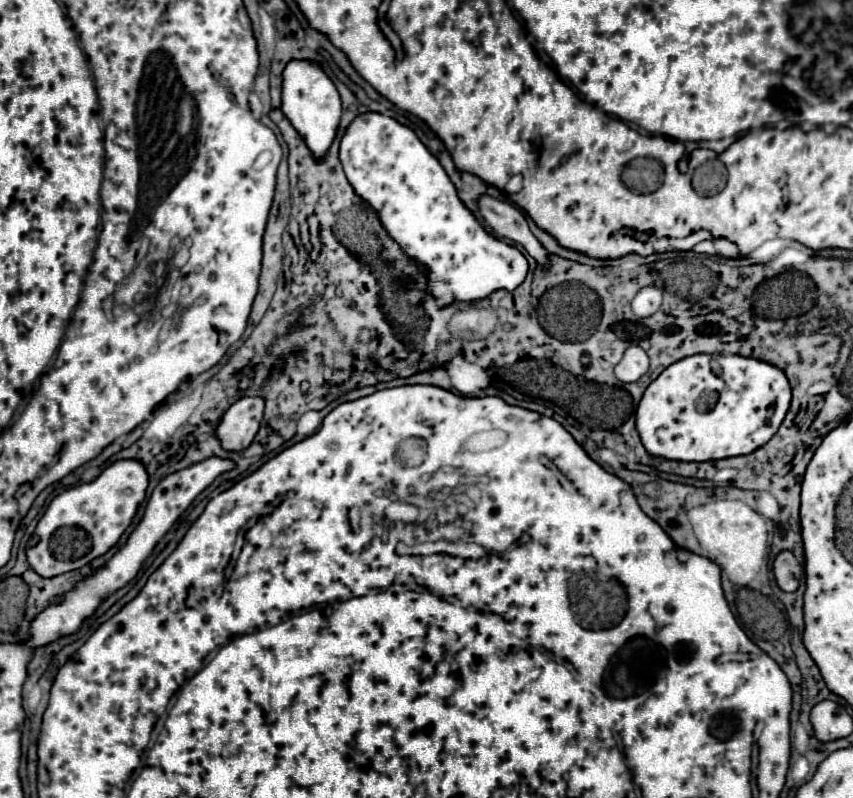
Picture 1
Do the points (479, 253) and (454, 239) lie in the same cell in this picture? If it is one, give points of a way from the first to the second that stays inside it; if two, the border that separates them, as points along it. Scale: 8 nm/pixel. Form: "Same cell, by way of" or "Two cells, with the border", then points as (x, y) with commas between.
Same cell, by way of (464, 240)

